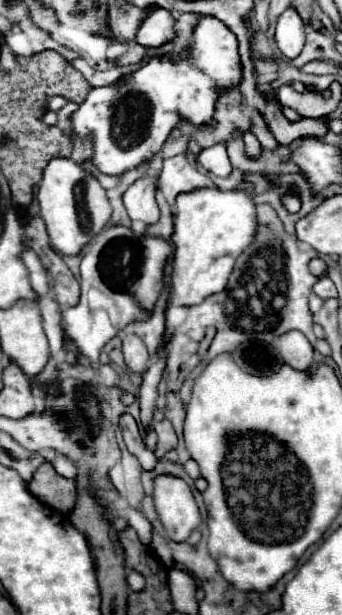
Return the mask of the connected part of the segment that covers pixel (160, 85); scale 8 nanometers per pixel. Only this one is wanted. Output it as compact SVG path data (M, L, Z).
M202 17L196 25L192 47L180 55L178 63L172 63L170 57L156 57L128 75L126 81L92 89L80 109L72 115L74 133L94 137L92 161L102 173L126 173L154 157L182 119L190 119L194 125L212 125L218 87L232 87L240 83L240 77L240 55L234 33L218 19Z

